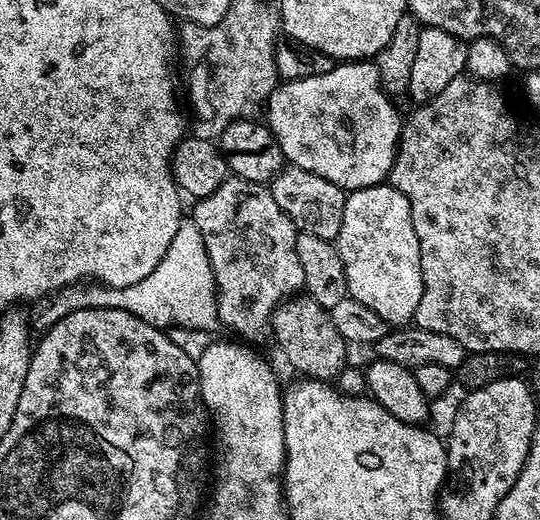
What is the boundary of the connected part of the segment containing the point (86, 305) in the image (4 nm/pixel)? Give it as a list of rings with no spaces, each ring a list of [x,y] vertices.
[[[184,219],[181,220],[162,263],[158,263],[158,267],[154,267],[154,271],[150,271],[146,279],[121,289],[105,287],[99,283],[69,287],[51,298],[52,305],[41,311],[40,321],[41,326],[47,327],[58,323],[58,319],[70,315],[76,309],[121,309],[130,311],[138,315],[138,319],[165,331],[171,330],[171,325],[177,325],[180,329],[212,329],[220,325],[217,296],[216,276],[210,267],[204,236],[195,223]]]

